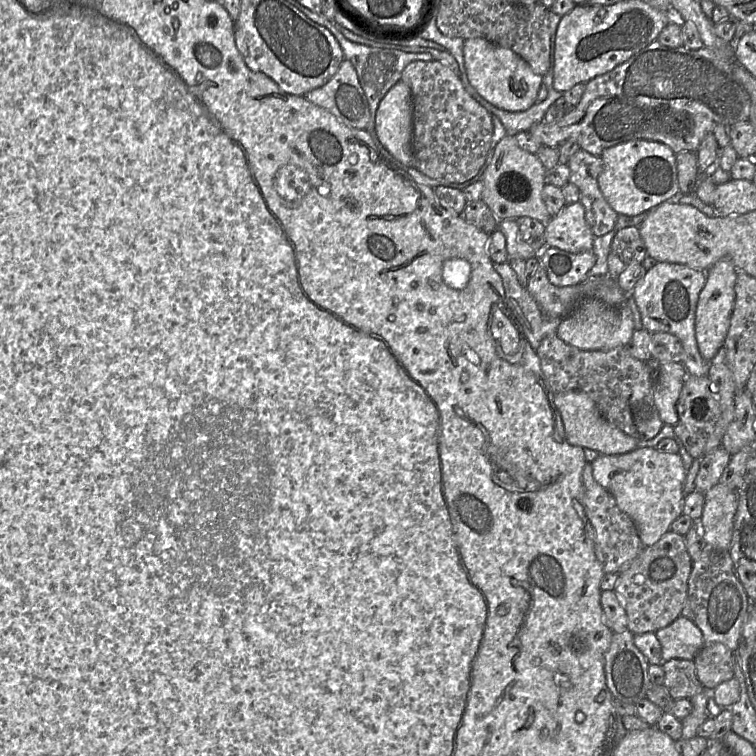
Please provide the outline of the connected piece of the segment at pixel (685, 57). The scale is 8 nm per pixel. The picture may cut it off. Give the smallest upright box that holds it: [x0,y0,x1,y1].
[529,41,750,156]

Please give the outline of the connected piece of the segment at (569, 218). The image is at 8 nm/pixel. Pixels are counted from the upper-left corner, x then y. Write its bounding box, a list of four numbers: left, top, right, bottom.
[545,201,594,253]

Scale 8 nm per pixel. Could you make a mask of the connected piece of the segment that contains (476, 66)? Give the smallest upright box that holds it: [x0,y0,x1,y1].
[464,38,543,112]

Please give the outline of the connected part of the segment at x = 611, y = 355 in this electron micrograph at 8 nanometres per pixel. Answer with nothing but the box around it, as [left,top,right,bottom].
[536,334,664,440]

